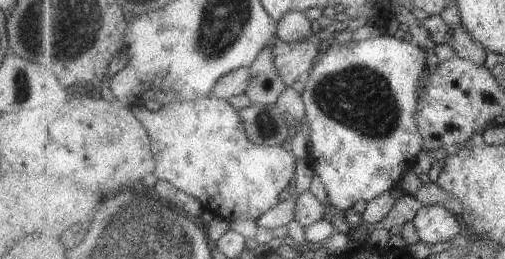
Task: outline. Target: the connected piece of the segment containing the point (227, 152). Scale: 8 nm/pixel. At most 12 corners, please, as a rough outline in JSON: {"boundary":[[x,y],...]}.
{"boundary":[[208,96],[129,108],[158,181],[230,223],[260,219],[296,155]]}

